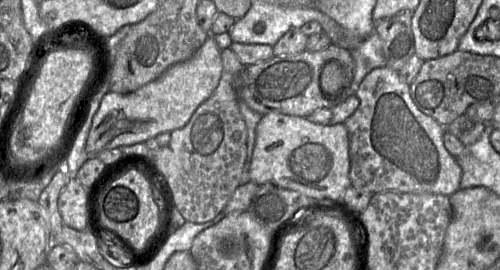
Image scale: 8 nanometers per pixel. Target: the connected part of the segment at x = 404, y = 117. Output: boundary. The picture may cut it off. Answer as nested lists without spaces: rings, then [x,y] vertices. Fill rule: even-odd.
[[[387,66],[373,69],[364,77],[355,95],[359,106],[344,122],[349,139],[351,186],[372,194],[402,192],[451,196],[460,189],[462,169],[444,146],[446,128],[418,109],[412,100],[410,85],[401,79],[398,71]]]

